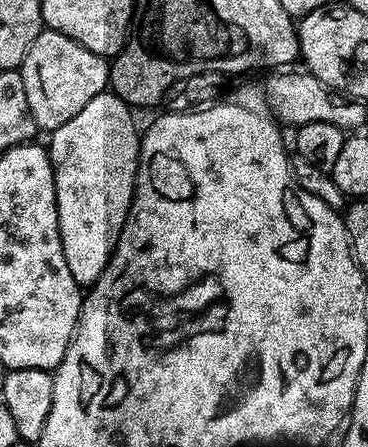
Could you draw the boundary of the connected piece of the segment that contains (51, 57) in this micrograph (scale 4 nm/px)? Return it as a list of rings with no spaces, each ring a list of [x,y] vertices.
[[[39,33],[28,45],[28,53],[24,53],[24,61],[20,68],[20,78],[24,85],[24,97],[28,101],[28,113],[32,113],[32,121],[39,132],[53,133],[64,126],[76,113],[80,113],[94,99],[101,99],[107,94],[110,82],[110,67],[107,60],[96,57],[96,53],[88,53],[88,49],[80,49],[72,41],[59,35]]]

